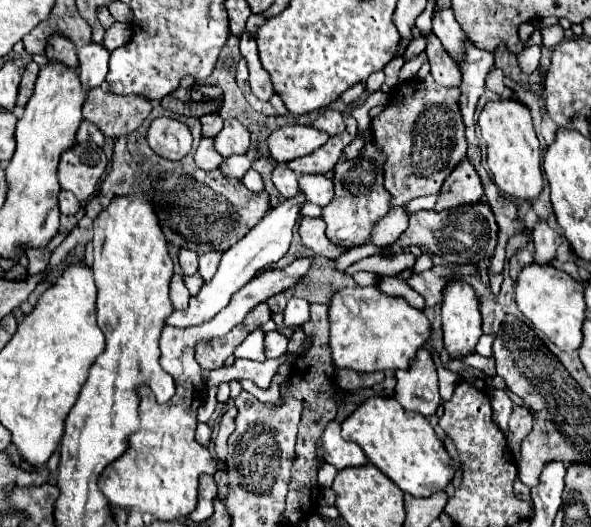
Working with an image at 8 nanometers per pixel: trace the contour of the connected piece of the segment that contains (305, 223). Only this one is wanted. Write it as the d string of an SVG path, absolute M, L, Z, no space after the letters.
M302 216L300 220L300 236L302 236L302 244L320 254L320 256L328 256L328 258L336 258L344 252L344 248L334 246L326 240L324 236L324 224L318 224L318 218L312 216Z

